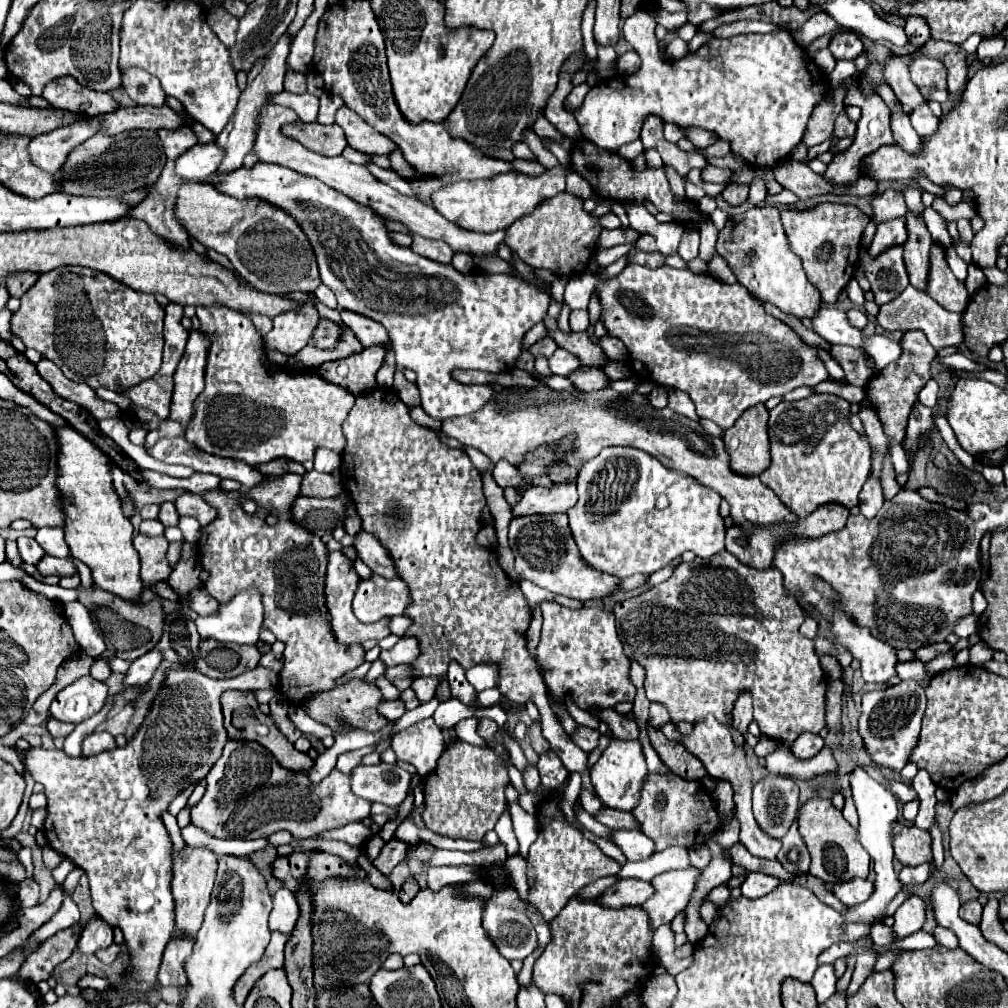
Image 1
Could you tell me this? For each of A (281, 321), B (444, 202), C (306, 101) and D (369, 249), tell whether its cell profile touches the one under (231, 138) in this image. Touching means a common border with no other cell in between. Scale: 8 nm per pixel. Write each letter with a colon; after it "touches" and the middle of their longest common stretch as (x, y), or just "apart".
A: apart
B: apart
C: touches (273, 93)
D: touches (229, 171)

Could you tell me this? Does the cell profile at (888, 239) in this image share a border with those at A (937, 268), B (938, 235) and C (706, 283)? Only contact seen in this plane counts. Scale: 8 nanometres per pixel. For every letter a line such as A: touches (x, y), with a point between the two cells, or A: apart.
A: apart
B: apart
C: apart

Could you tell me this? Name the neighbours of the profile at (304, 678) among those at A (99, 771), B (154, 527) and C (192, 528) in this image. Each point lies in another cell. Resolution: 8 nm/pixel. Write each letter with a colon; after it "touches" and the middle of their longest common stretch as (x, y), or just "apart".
A: touches (278, 679)
B: apart
C: touches (200, 535)

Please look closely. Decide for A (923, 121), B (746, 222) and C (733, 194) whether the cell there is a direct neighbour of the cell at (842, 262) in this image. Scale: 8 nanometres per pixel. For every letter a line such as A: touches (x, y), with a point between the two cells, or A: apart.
A: apart
B: touches (800, 260)
C: apart

